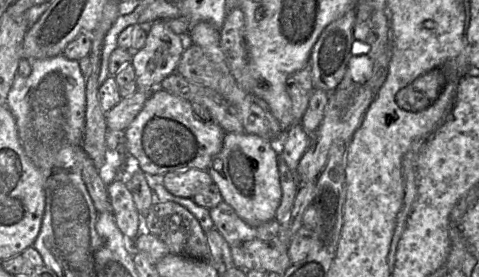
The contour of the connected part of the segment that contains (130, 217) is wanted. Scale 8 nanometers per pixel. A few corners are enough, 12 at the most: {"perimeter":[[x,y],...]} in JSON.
{"perimeter":[[107,185],[117,227],[135,240],[142,218],[127,185]]}

